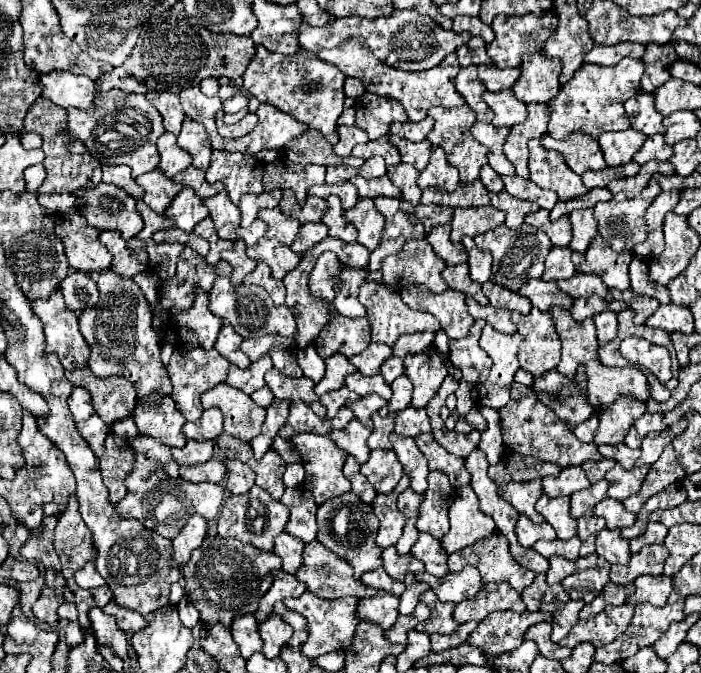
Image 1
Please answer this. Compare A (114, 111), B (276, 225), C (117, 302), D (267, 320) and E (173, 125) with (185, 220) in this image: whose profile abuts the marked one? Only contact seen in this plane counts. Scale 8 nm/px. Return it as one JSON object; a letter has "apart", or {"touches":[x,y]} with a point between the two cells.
{"A":"apart","B":"apart","C":"apart","D":"apart","E":"apart"}

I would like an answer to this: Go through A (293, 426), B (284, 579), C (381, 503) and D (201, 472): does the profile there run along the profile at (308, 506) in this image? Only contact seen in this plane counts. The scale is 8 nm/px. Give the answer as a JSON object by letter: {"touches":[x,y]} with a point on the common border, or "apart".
{"A":"apart","B":"apart","C":"apart","D":"apart"}

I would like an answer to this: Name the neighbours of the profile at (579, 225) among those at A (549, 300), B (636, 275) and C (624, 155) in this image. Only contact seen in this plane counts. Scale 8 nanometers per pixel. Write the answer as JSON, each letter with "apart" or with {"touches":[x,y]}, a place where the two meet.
{"A":"apart","B":"apart","C":"apart"}

